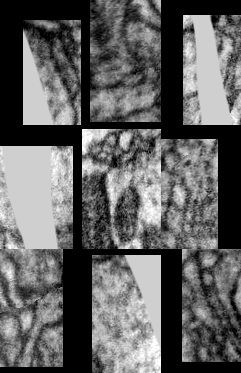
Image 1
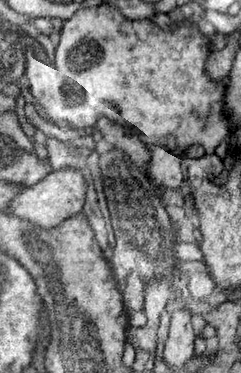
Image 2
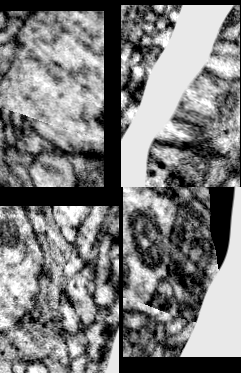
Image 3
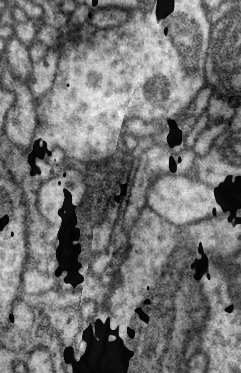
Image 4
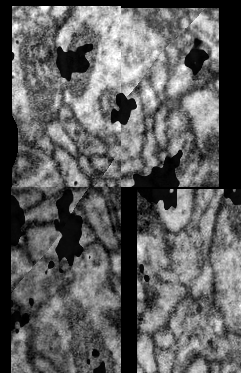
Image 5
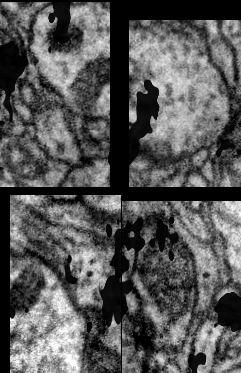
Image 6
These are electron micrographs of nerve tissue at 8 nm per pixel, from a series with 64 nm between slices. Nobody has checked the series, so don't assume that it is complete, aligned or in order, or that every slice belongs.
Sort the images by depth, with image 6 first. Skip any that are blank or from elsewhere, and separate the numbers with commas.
6, 2, 4, 5, 3, 1

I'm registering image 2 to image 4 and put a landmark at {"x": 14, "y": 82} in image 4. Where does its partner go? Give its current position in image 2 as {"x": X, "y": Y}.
{"x": 240, "y": 77}

